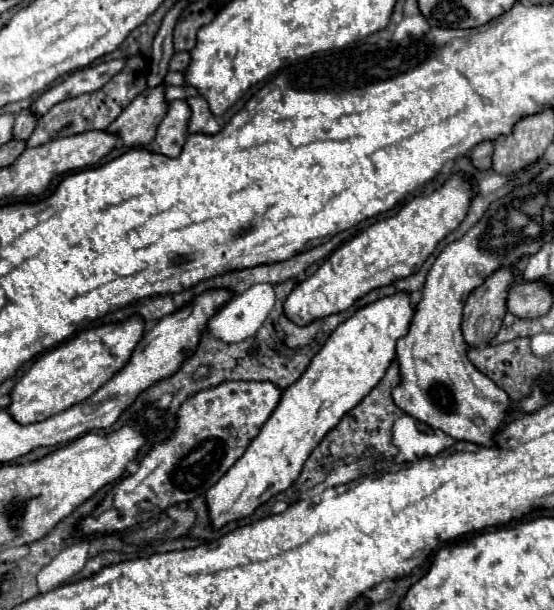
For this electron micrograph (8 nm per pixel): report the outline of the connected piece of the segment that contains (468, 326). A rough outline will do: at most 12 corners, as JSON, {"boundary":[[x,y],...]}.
{"boundary":[[496,270],[468,296],[462,334],[488,344],[506,314],[512,272]]}

